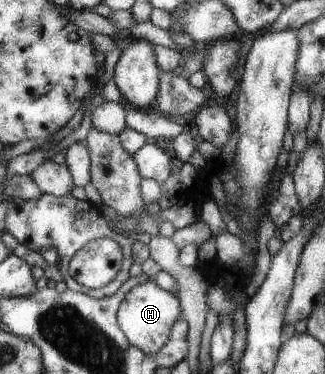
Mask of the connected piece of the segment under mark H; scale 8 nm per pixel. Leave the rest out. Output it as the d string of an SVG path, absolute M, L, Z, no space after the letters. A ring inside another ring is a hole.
M150 279L133 286L121 299L116 311L116 320L128 342L144 354L155 353L168 339L170 329L180 315L180 303L172 293L156 286Z

